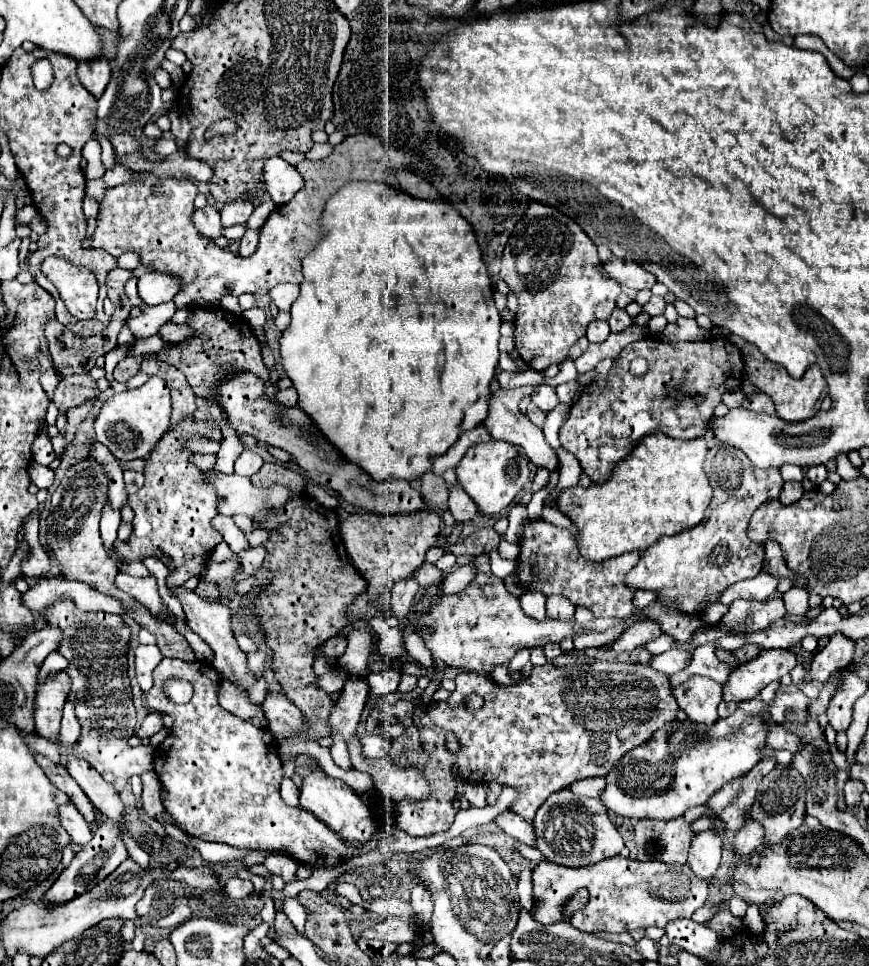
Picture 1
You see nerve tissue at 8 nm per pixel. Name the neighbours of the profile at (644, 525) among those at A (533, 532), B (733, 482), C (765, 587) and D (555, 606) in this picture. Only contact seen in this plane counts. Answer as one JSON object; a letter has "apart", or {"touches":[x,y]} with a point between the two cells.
{"A":{"touches":[602,561]},"B":{"touches":[695,524]},"C":"apart","D":"apart"}

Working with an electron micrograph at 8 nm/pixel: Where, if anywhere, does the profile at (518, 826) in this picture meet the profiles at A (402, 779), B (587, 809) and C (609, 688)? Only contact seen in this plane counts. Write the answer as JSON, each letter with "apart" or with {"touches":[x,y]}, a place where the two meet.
{"A":"apart","B":{"touches":[535,833]},"C":{"touches":[520,815]}}

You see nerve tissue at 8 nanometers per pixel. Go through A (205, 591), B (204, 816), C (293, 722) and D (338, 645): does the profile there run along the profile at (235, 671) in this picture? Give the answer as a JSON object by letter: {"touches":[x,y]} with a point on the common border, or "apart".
{"A":{"touches":[204,597]},"B":{"touches":[216,670]},"C":{"touches":[264,697]},"D":"apart"}

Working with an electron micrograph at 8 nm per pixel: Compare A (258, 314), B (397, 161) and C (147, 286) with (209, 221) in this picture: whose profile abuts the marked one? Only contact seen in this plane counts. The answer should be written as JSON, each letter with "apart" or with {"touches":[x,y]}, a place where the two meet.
{"A":"apart","B":{"touches":[196,227]},"C":"apart"}

